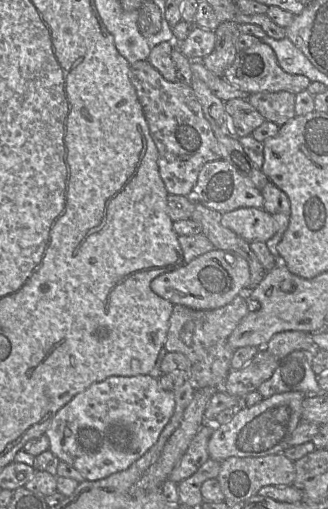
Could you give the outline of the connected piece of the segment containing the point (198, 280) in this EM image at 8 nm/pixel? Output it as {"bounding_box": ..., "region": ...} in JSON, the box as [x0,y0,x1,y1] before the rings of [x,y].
{"bounding_box":[150,249,250,310],"region":[[[213,249],[176,270],[158,275],[150,282],[150,288],[173,305],[179,304],[195,310],[217,309],[250,290],[249,266],[234,251]]]}

